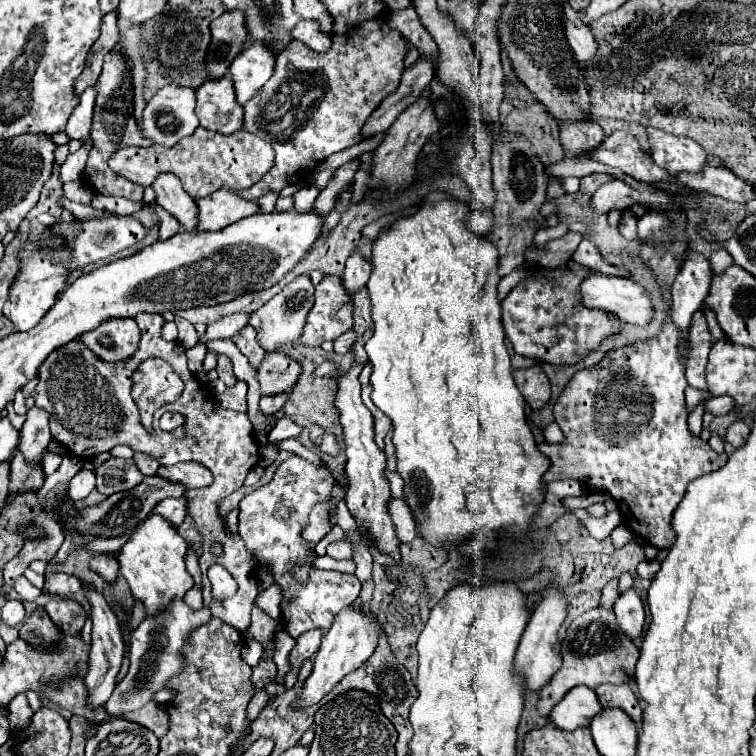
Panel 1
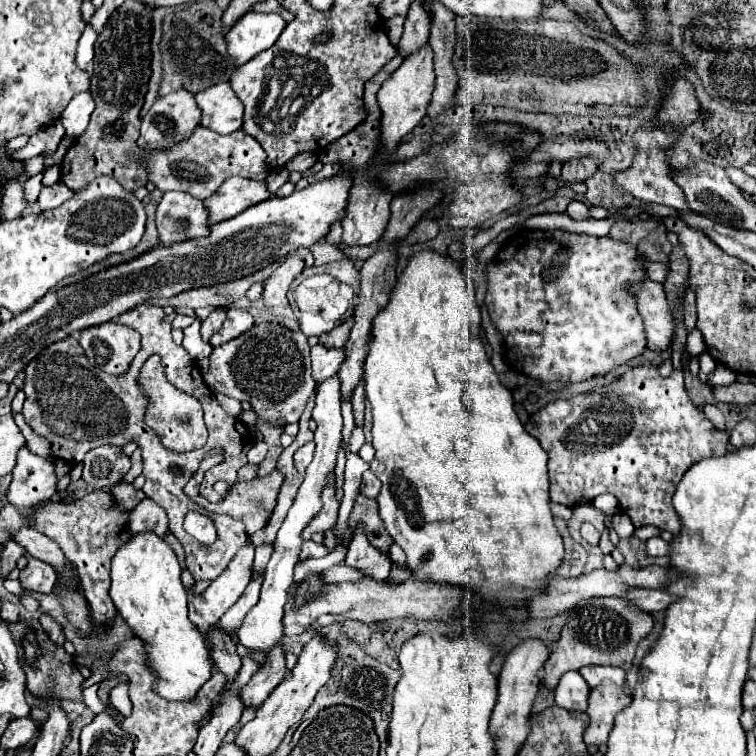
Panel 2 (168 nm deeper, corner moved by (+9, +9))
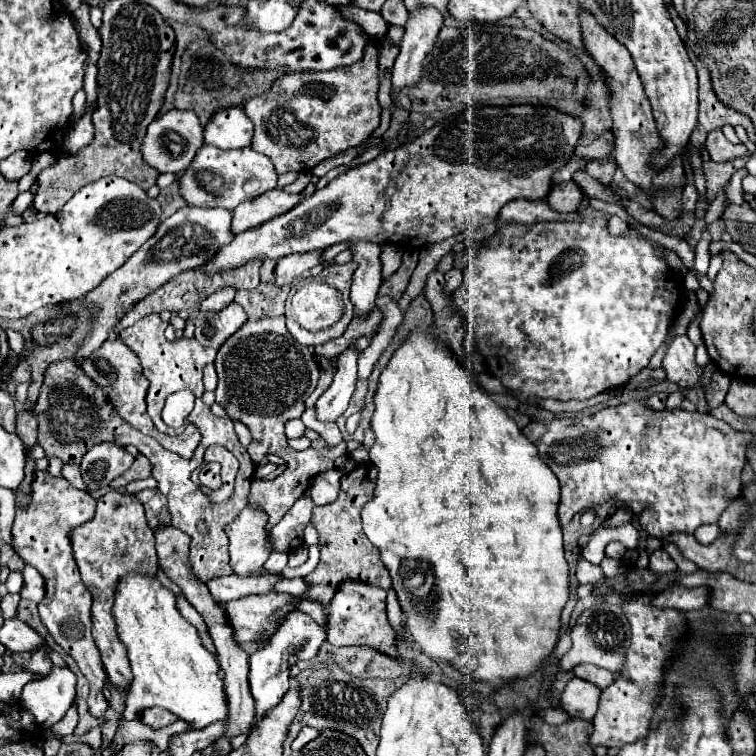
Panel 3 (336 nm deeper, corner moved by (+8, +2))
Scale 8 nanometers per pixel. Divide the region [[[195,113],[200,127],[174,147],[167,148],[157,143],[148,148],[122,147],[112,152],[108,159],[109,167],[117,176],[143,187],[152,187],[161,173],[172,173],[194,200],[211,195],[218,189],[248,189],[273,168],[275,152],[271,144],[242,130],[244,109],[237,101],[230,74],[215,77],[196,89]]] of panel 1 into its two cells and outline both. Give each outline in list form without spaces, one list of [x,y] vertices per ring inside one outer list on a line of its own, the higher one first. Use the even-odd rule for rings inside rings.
[[[230,74],[206,81],[196,89],[195,113],[200,126],[221,135],[242,130],[244,109],[237,101]]]
[[[200,126],[193,135],[188,135],[171,148],[157,143],[148,148],[122,147],[112,152],[108,165],[117,176],[143,187],[152,187],[161,173],[172,173],[181,182],[183,190],[196,200],[218,189],[248,189],[273,168],[274,159],[271,144],[249,131],[239,130],[231,135],[221,135]]]

